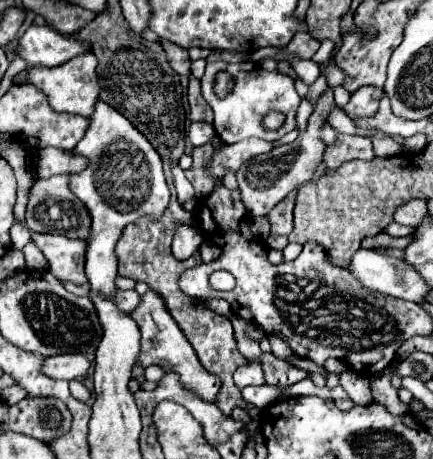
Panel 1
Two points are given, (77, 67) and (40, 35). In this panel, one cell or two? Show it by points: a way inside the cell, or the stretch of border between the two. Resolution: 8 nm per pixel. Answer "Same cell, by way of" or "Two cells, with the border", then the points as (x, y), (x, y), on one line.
Two cells, with the border (28, 66), (52, 67), (64, 65), (64, 62), (90, 49)

